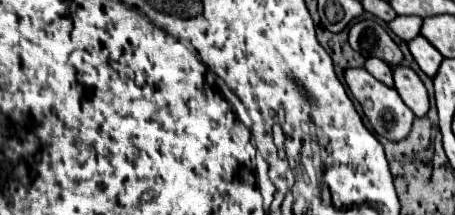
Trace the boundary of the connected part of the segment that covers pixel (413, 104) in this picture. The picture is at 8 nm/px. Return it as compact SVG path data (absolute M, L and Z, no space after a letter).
M396 66L394 68L394 82L400 98L416 116L426 116L428 112L428 92L418 74L408 66Z

